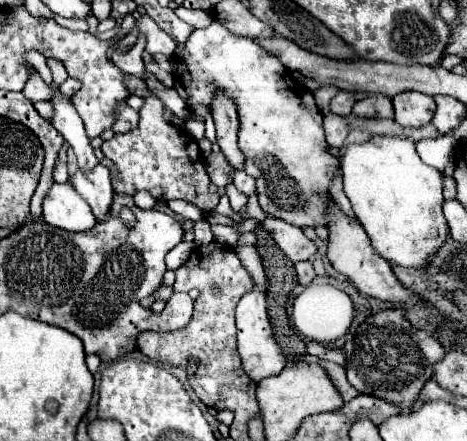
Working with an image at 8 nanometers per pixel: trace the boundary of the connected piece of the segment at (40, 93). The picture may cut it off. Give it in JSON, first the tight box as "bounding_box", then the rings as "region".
{"bounding_box":[23,73,55,101],"region":[[[35,73],[35,87],[25,87],[23,95],[29,101],[51,101],[55,97],[55,93],[43,83],[43,79],[39,77],[39,73]]]}

